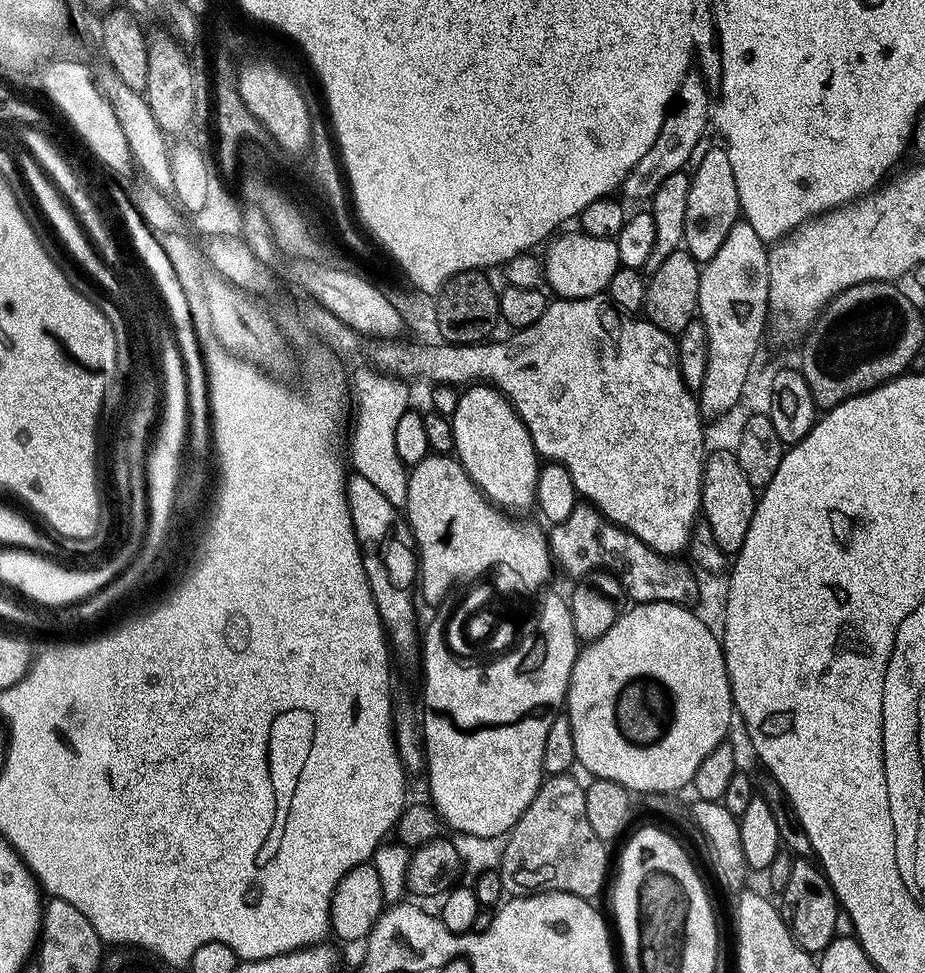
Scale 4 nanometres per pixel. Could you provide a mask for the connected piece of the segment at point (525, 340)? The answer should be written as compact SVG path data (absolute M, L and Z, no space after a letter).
M591 296L590 298L582 298L581 300L561 300L559 298L553 299L549 303L548 308L542 314L542 318L538 318L538 322L534 322L530 326L521 328L519 330L513 331L512 336L508 336L505 340L500 340L497 344L492 344L493 342L481 342L478 344L450 344L447 342L439 342L437 344L425 344L413 342L414 344L404 344L400 340L385 340L383 342L373 343L372 348L372 360L371 363L375 365L383 373L395 374L401 380L405 382L411 382L413 380L427 380L436 386L468 386L473 382L483 382L485 385L491 386L508 401L509 404L515 408L517 414L520 415L520 421L526 426L526 430L530 434L532 439L532 445L536 448L537 457L543 458L545 461L561 464L566 466L566 470L570 470L570 474L574 478L574 486L576 487L577 493L587 503L591 504L593 508L597 508L604 517L606 517L610 522L614 522L618 527L625 528L628 532L632 532L641 540L646 542L646 546L650 546L655 552L661 552L664 556L670 556L673 558L679 557L681 553L687 549L690 538L692 537L692 528L698 522L698 517L701 515L700 510L700 495L702 494L702 474L704 473L704 462L706 459L706 449L704 446L704 430L706 425L705 417L701 415L700 405L698 403L697 397L694 395L693 389L686 386L686 382L682 378L680 373L680 367L676 361L676 340L673 339L669 333L665 332L664 329L654 326L647 318L634 320L638 318L625 318L607 299L601 298L600 296Z

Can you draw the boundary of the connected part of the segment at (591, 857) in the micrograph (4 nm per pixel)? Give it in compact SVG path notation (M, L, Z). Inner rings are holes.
M575 775L548 776L534 794L530 806L518 818L518 822L507 833L503 841L504 853L500 856L498 871L501 874L502 886L509 897L529 895L533 890L550 892L569 892L581 896L583 900L591 901L604 888L604 879L609 879L608 852L605 841L594 834L590 826L590 818L586 818L585 785L575 780Z

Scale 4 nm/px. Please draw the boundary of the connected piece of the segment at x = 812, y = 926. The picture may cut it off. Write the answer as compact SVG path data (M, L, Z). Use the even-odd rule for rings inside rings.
M793 859L790 878L778 896L778 907L789 928L789 934L793 936L798 947L808 953L819 954L824 952L826 946L830 946L830 942L838 935L834 930L834 920L840 908L830 882L817 865L811 859L808 860Z

